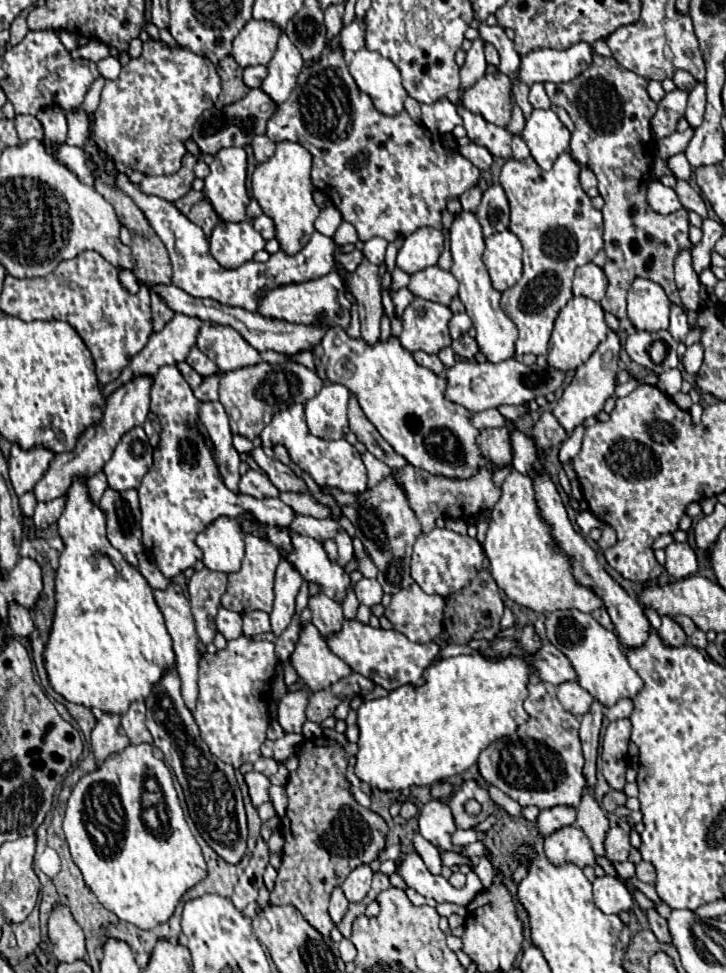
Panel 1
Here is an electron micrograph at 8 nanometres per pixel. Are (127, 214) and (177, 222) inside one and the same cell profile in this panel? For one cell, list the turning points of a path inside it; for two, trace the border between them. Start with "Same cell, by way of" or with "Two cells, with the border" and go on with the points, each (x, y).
Two cells, with the border (124, 195), (129, 196), (131, 203), (134, 203), (135, 207), (142, 211), (142, 214), (160, 239)

